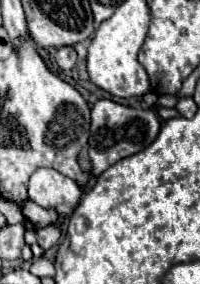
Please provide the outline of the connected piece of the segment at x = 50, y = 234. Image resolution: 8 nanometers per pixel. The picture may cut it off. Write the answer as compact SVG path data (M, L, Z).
M59 227L35 229L35 233L37 233L37 241L39 241L39 245L41 245L43 249L51 249L51 247L53 247L53 245L59 241L59 235L61 235Z

